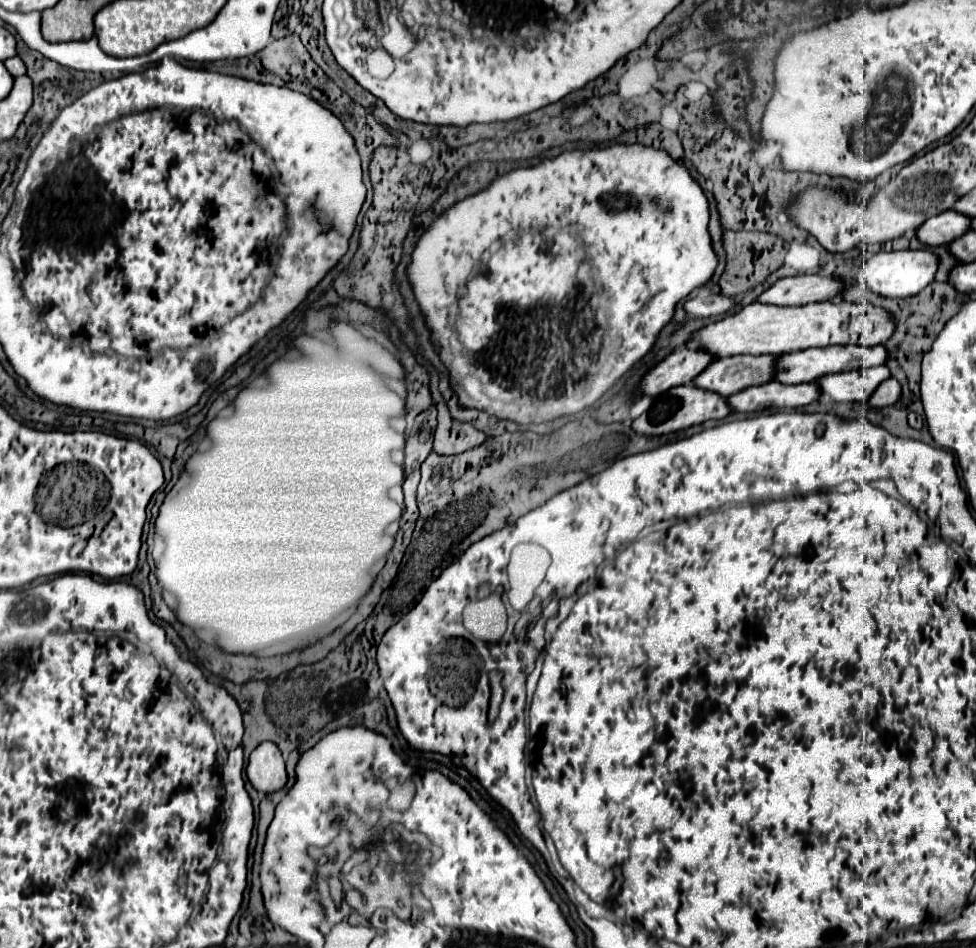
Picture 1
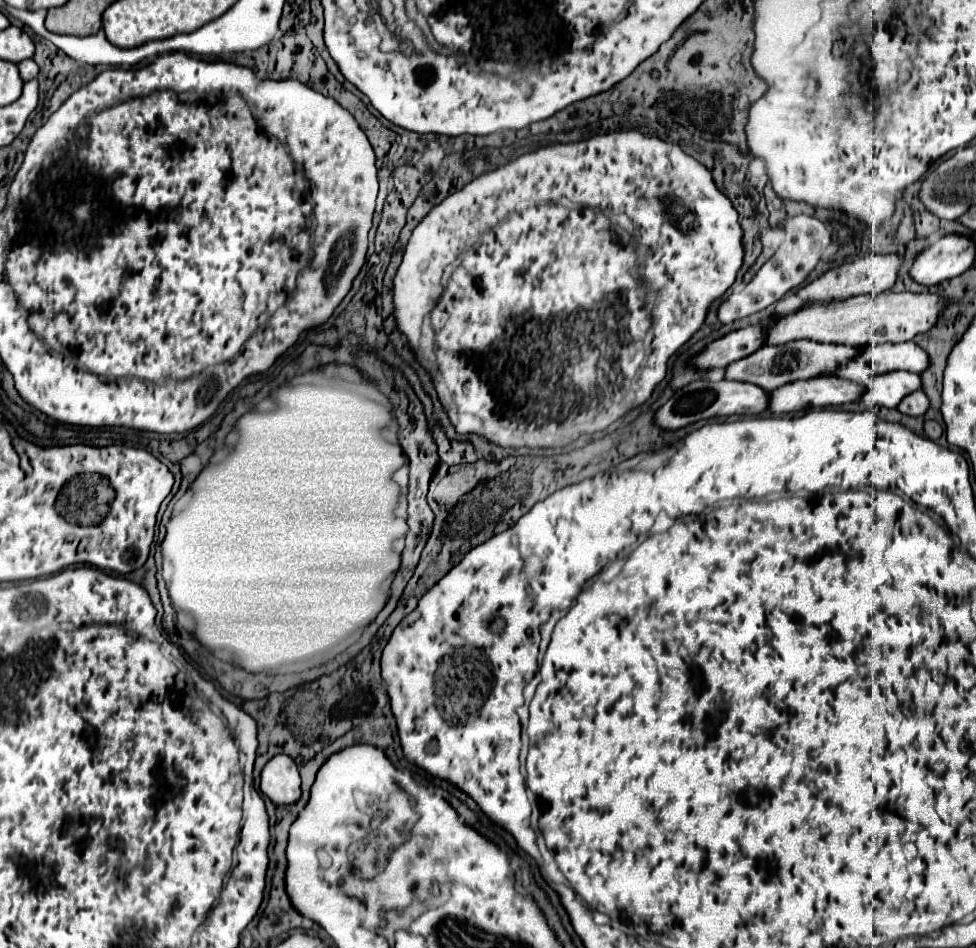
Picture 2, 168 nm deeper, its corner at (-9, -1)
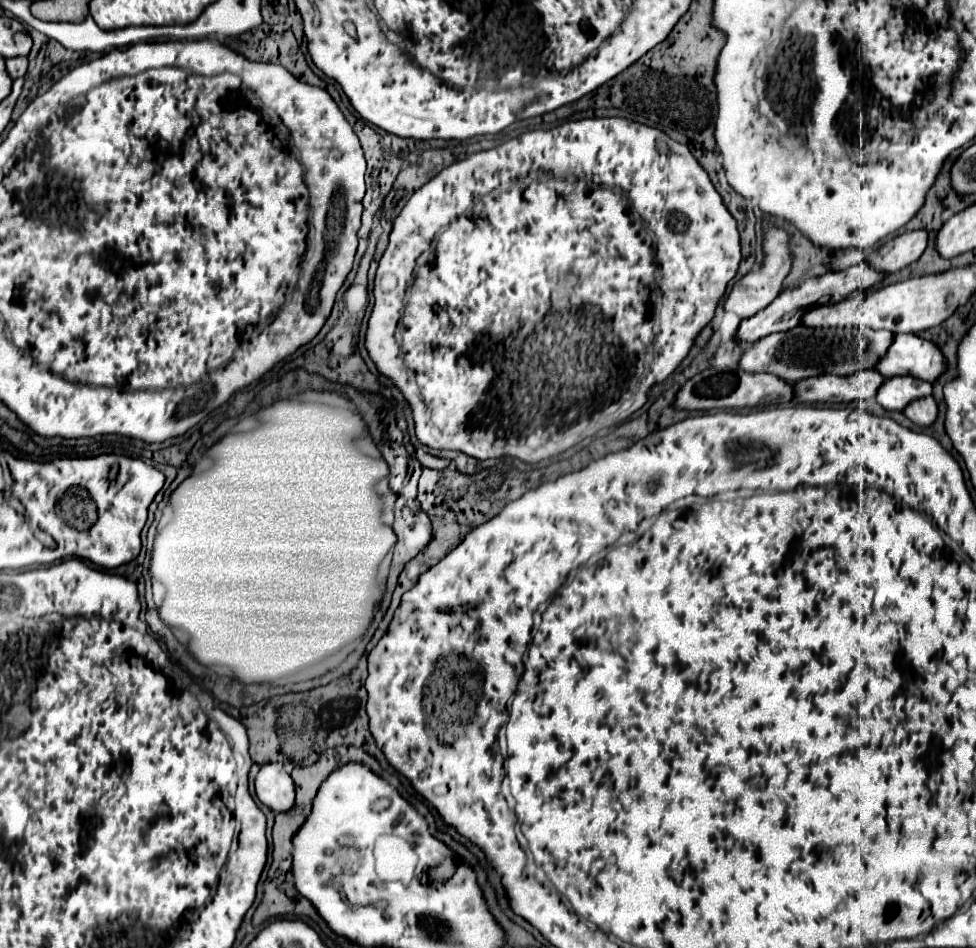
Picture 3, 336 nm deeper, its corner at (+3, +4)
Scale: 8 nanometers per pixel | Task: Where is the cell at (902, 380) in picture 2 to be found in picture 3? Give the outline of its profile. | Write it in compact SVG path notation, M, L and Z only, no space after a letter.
M898 375L884 379L880 391L876 393L876 401L886 411L902 411L902 407L912 399L920 399L924 395L932 395L932 385L928 381L914 379L910 375Z

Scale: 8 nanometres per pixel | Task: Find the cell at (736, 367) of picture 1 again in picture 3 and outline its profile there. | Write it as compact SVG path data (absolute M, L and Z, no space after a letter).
M798 325L786 333L774 333L754 343L738 361L738 367L746 373L770 373L786 383L796 383L806 377L836 373L850 375L852 371L872 369L872 363L884 355L888 343L892 343L890 331L872 329L808 329Z

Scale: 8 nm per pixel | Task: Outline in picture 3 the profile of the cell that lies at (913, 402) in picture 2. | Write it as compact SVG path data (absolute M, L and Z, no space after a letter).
M922 397L922 399L914 399L912 403L908 403L904 407L904 415L920 425L920 427L926 427L930 425L934 419L936 419L936 413L938 413L938 407L936 407L936 401L932 397Z

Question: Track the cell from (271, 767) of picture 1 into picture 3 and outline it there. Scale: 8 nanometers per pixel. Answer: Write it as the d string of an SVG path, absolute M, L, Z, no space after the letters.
M282 763L262 765L254 779L258 799L272 811L288 811L294 803L294 781Z

